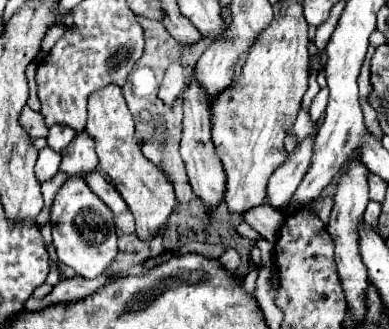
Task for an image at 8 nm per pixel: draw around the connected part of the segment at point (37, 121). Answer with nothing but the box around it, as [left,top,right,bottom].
[20,107,48,139]

